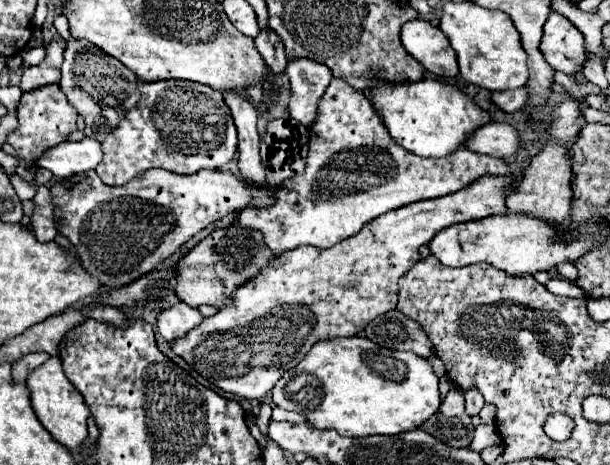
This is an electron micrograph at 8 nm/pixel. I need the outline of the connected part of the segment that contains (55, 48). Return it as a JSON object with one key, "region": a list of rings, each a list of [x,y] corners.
{"region":[[[56,34],[52,38],[52,42],[46,46],[46,58],[38,66],[24,68],[22,80],[20,80],[20,88],[24,92],[28,92],[28,90],[34,90],[34,88],[58,82],[60,80],[62,56],[64,56],[66,46],[68,46],[68,40],[62,38],[60,34]]]}

